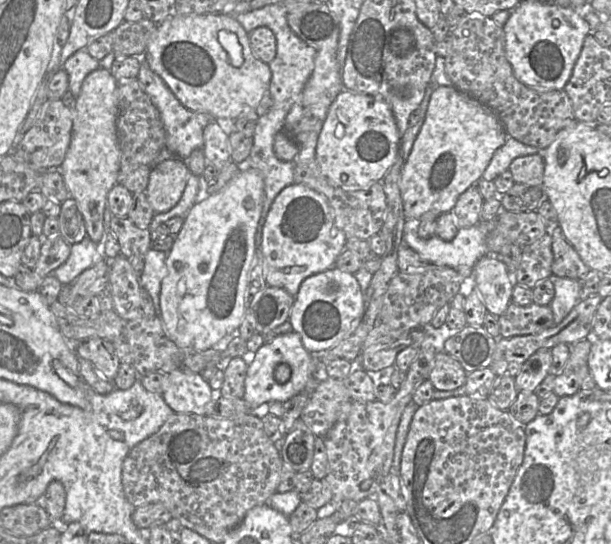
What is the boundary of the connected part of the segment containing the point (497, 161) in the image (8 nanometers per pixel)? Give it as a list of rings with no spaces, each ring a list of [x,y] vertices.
[[[508,137],[506,142],[495,151],[482,178],[494,181],[497,176],[509,169],[511,162],[515,158],[543,151]]]

